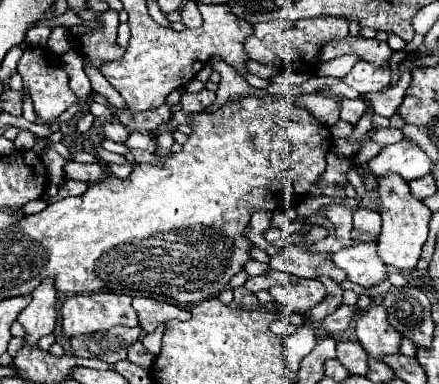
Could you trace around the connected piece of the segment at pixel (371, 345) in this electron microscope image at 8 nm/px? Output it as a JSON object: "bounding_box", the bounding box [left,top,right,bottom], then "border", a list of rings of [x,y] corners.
{"bounding_box":[356,303,402,359],"border":[[[372,303],[366,313],[360,315],[356,323],[358,341],[366,349],[366,353],[374,359],[384,359],[386,355],[396,355],[400,351],[402,337],[386,319],[386,311],[382,305]]]}

